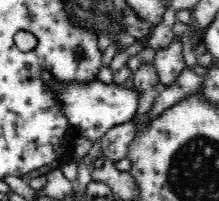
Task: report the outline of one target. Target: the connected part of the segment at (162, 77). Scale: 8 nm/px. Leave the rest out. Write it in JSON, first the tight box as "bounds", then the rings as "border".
{"bounds":[153,36,185,87],"border":[[[178,36],[164,49],[156,50],[153,65],[155,66],[160,86],[167,87],[178,78],[184,70],[185,63],[182,56],[182,43]]]}

